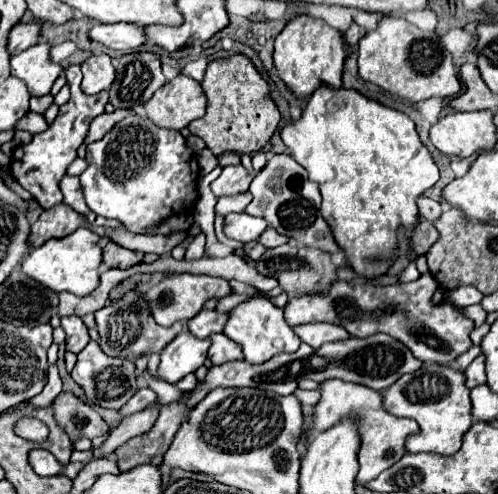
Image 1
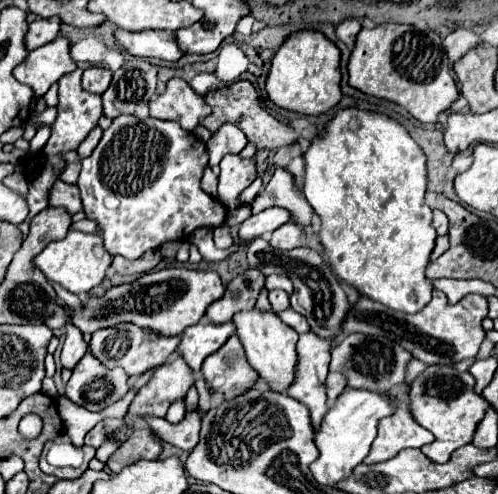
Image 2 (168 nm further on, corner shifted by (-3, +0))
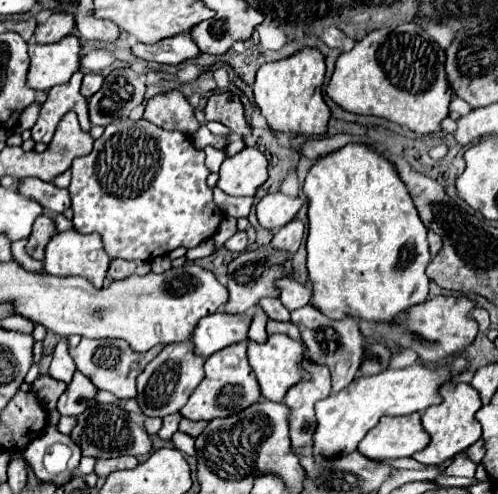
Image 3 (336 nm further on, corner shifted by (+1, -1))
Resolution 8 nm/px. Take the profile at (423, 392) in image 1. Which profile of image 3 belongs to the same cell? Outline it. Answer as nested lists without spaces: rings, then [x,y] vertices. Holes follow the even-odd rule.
[[[448,379],[446,383],[440,385],[440,405],[432,405],[422,413],[422,427],[430,435],[430,445],[412,457],[424,465],[440,465],[446,459],[452,459],[456,453],[468,449],[472,443],[476,443],[482,437],[482,427],[476,421],[476,411],[482,407],[480,395],[476,389],[468,383],[460,383],[456,379]]]

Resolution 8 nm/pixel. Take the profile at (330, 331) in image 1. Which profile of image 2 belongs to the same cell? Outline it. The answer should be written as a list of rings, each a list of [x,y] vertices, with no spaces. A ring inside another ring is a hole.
[[[312,332],[302,334],[296,344],[298,368],[296,368],[296,378],[288,388],[288,396],[308,406],[314,430],[318,430],[322,416],[328,410],[326,376],[330,366],[330,344],[332,340],[318,338]]]

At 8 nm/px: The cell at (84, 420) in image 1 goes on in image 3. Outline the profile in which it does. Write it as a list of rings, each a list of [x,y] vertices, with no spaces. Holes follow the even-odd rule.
[[[96,405],[88,409],[88,413],[78,415],[78,425],[70,433],[70,437],[80,445],[84,455],[92,455],[96,459],[110,459],[110,457],[120,457],[120,455],[134,455],[140,457],[152,449],[150,437],[146,429],[136,423],[130,413],[124,407],[118,405]]]

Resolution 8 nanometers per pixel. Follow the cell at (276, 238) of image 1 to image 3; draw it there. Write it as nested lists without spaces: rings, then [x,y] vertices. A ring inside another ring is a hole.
[[[292,219],[288,225],[280,227],[276,231],[276,235],[272,237],[272,247],[274,249],[282,249],[282,251],[288,251],[288,253],[296,253],[300,243],[302,243],[302,237],[304,237],[304,223],[298,219]]]

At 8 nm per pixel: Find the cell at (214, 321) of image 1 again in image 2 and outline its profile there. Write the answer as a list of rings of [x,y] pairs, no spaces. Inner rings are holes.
[[[248,268],[240,272],[232,282],[226,284],[224,296],[208,308],[206,312],[208,320],[214,324],[224,324],[230,322],[236,312],[252,310],[260,290],[264,288],[264,280],[266,276],[256,268]]]

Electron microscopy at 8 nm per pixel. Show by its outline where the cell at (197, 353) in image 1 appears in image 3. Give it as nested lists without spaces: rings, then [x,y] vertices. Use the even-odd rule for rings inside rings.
[[[222,311],[204,317],[192,333],[194,353],[198,357],[210,357],[232,343],[246,341],[250,319],[252,315],[230,315]]]

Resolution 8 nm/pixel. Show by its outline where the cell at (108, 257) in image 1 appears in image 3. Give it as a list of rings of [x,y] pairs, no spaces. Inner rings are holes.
[[[112,259],[108,269],[112,279],[126,279],[130,275],[146,275],[148,271],[150,271],[148,261],[126,261],[126,259]]]

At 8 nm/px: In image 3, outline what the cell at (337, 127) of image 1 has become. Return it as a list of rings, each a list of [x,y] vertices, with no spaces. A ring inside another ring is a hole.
[[[348,143],[342,149],[328,153],[310,167],[304,181],[308,199],[308,275],[314,283],[312,305],[324,315],[340,319],[344,315],[362,317],[368,321],[392,321],[404,309],[428,299],[426,265],[432,255],[428,249],[428,229],[418,217],[416,205],[396,167],[382,151],[372,145]]]

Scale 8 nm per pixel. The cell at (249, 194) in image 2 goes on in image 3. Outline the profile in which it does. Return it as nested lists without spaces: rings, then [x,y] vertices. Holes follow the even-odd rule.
[[[214,187],[214,203],[227,216],[240,219],[240,217],[248,217],[248,213],[253,207],[254,199],[252,197],[230,197],[230,195],[224,195],[218,187]]]

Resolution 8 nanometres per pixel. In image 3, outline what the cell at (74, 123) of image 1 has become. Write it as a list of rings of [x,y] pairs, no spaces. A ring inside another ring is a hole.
[[[76,71],[68,83],[56,85],[48,91],[48,99],[42,105],[36,125],[32,127],[34,141],[52,141],[60,119],[68,111],[74,111],[78,115],[80,127],[84,131],[90,131],[92,125],[90,125],[90,117],[88,117],[88,99],[80,93],[82,77],[84,75],[80,71]]]

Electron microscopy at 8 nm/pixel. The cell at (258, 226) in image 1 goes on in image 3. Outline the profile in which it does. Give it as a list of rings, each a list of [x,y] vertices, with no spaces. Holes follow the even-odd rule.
[[[270,193],[270,195],[262,197],[262,201],[256,205],[256,217],[264,229],[276,231],[284,223],[290,223],[296,217],[300,207],[302,207],[302,199],[298,199],[298,197]]]

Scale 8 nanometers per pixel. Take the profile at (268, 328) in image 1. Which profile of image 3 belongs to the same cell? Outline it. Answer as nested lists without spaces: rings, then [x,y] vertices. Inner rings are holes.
[[[280,333],[270,335],[266,339],[266,343],[256,343],[256,341],[250,341],[250,339],[246,343],[248,343],[248,361],[250,361],[250,367],[256,375],[256,379],[258,379],[262,397],[270,399],[270,401],[282,401],[286,391],[292,385],[296,385],[300,379],[304,379],[304,373],[298,367],[298,361],[304,353],[302,343],[290,339],[288,335],[280,335]]]

